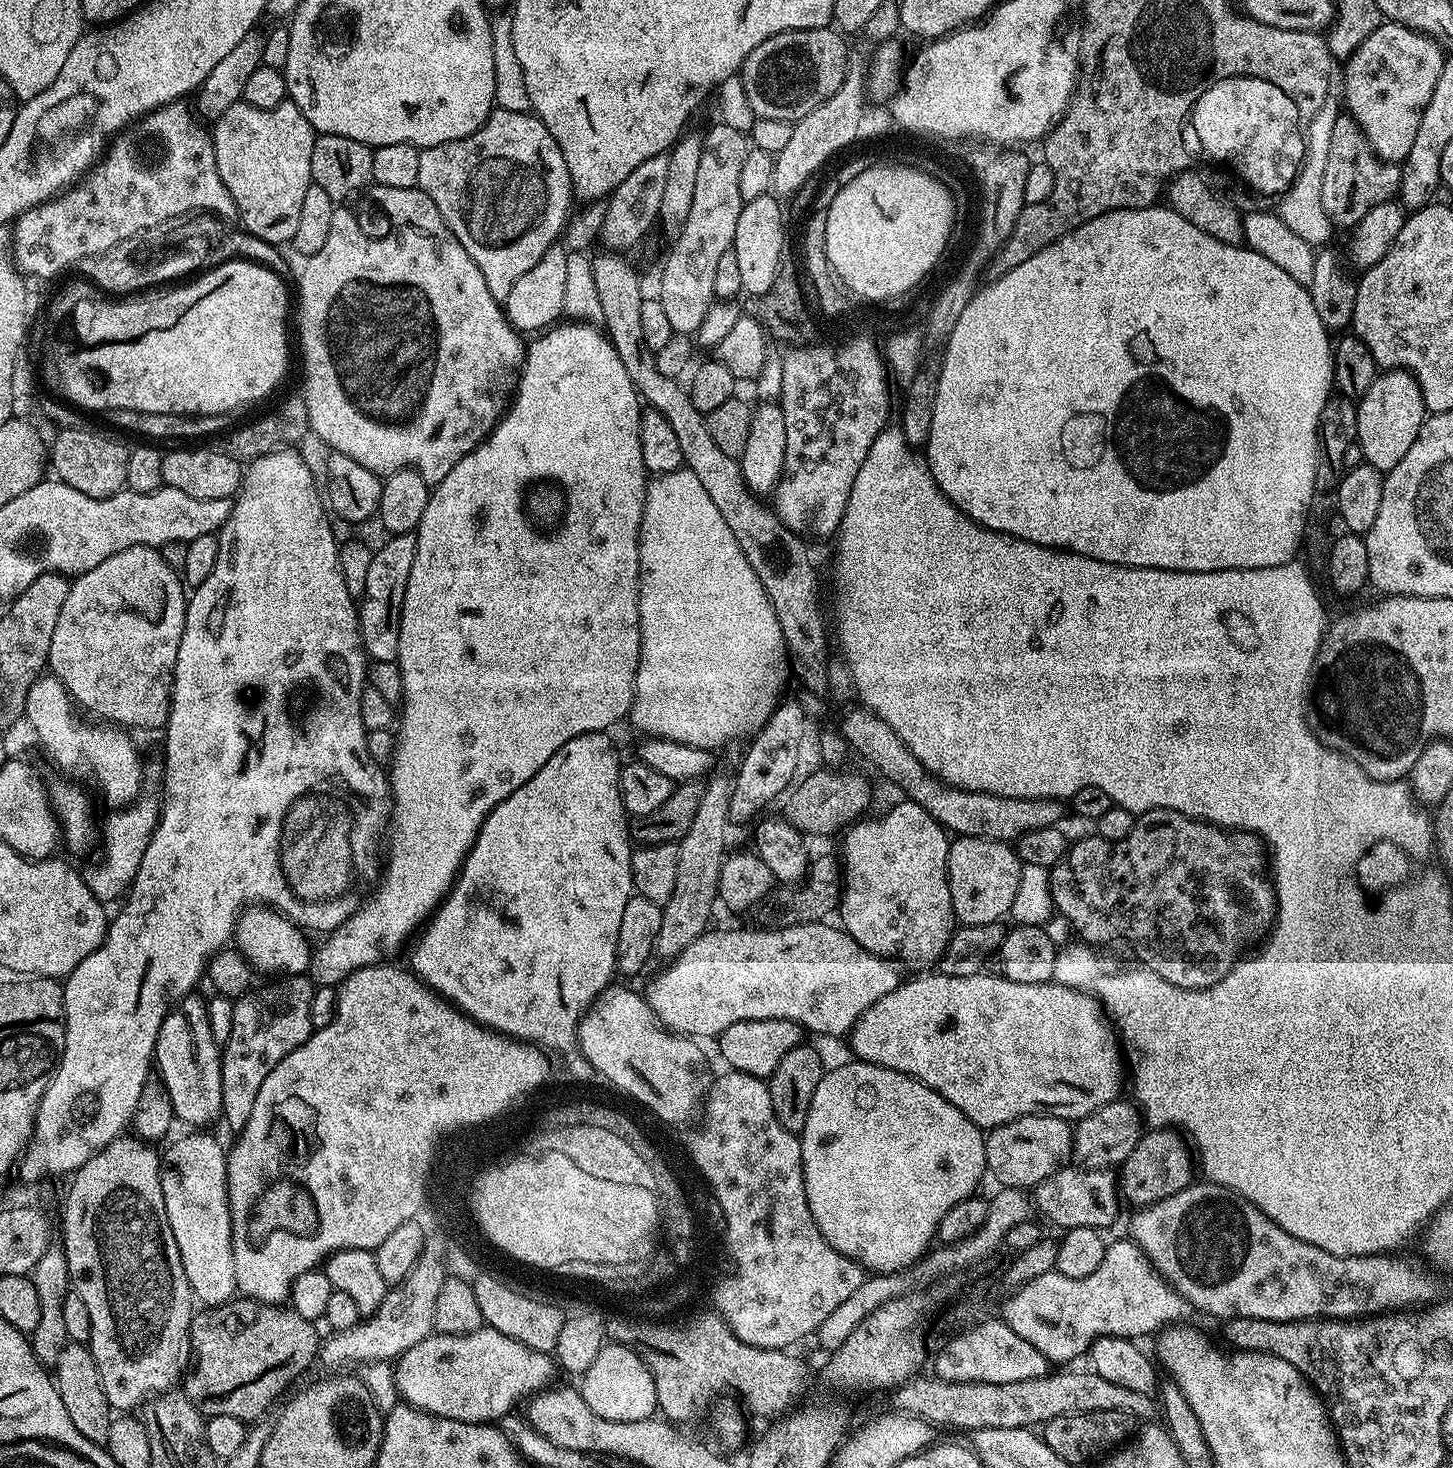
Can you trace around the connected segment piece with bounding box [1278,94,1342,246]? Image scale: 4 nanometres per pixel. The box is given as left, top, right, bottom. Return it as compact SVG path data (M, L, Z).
M1329 94L1326 102L1318 104L1318 112L1310 120L1304 137L1303 164L1296 173L1296 179L1278 200L1278 215L1282 222L1290 228L1291 233L1298 234L1303 242L1313 246L1327 245L1332 232L1334 233L1332 219L1328 217L1326 210L1322 210L1322 174L1326 170L1326 158L1330 154L1330 137L1341 114L1342 104L1335 95Z

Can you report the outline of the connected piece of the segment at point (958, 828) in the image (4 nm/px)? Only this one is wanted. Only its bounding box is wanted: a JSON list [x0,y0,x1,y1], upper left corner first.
[838,706,1066,842]

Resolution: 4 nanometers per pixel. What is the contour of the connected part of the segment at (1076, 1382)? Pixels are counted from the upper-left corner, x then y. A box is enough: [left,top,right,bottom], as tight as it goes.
[891,1370,1158,1434]

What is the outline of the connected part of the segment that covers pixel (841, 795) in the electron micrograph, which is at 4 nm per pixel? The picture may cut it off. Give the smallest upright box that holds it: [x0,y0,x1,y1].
[787,770,873,837]

